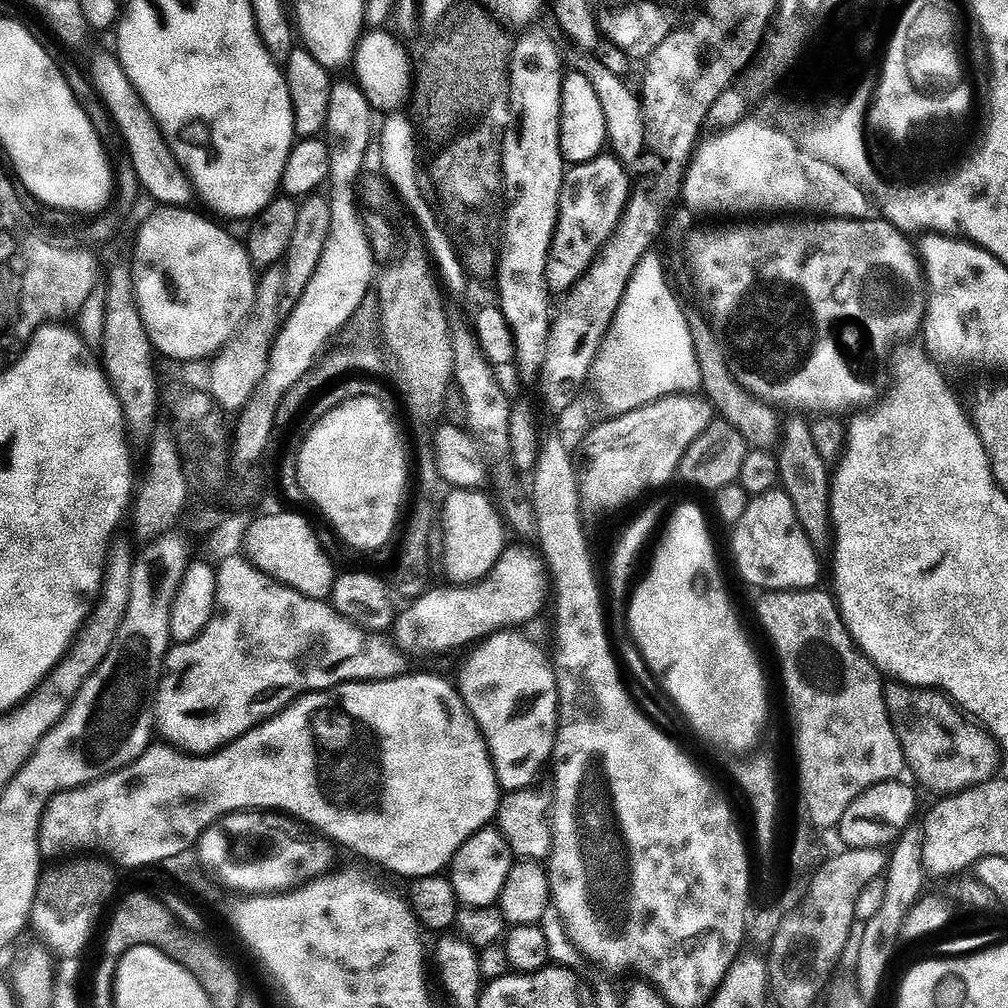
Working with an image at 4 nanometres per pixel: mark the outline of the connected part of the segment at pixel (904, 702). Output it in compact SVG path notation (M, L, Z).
M888 682L884 686L884 701L910 772L936 794L955 794L967 788L986 784L997 775L1002 749L995 736L975 719L969 718L947 695L930 688L914 688L903 682Z

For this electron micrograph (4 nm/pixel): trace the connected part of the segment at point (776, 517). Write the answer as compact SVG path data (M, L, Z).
M782 490L753 495L731 532L732 556L746 583L769 592L803 592L821 583L817 545L802 530L794 502Z

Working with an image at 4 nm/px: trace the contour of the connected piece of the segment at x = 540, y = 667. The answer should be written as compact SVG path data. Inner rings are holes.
M501 630L493 632L483 642L477 643L471 649L472 657L469 658L464 673L460 676L460 684L458 680L458 691L461 698L464 699L464 705L468 708L473 720L475 720L480 733L484 736L485 742L488 743L488 755L492 758L492 765L496 771L496 781L500 783L501 789L505 793L517 792L522 788L533 787L537 783L536 775L544 768L544 763L552 760L552 751L556 749L556 729L558 727L558 693L556 690L557 673L554 671L553 665L544 657L544 652L536 644L531 644L520 630Z

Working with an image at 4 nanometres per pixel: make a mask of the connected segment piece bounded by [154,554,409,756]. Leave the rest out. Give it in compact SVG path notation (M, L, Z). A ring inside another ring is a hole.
M237 554L228 557L219 561L216 568L216 612L212 616L212 621L204 627L204 633L197 640L191 640L185 644L176 644L168 649L164 670L156 689L156 699L154 701L155 723L159 726L159 729L161 726L165 736L169 739L167 741L179 751L194 756L215 754L220 749L226 748L235 740L240 739L247 732L251 732L253 728L263 724L265 720L284 711L293 700L298 700L309 692L325 692L328 688L337 688L339 684L367 682L369 680L392 680L395 676L405 675L409 671L408 660L403 656L405 653L395 643L392 645L384 636L387 635L376 630L369 630L363 624L357 624L355 620L343 616L332 607L331 603L308 598L306 594L291 588L281 580L268 576L262 569L256 568L247 555Z

